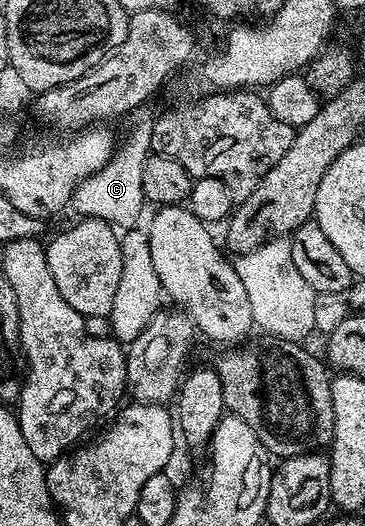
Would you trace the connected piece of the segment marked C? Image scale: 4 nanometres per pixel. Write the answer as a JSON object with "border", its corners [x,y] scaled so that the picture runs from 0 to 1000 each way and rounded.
{"border":[[[414,230],[384,232],[315,279],[304,300],[279,323],[238,335],[203,361],[189,394],[225,414],[274,416],[329,437],[375,432],[386,420],[400,378],[392,369],[389,327],[414,291]]]}

